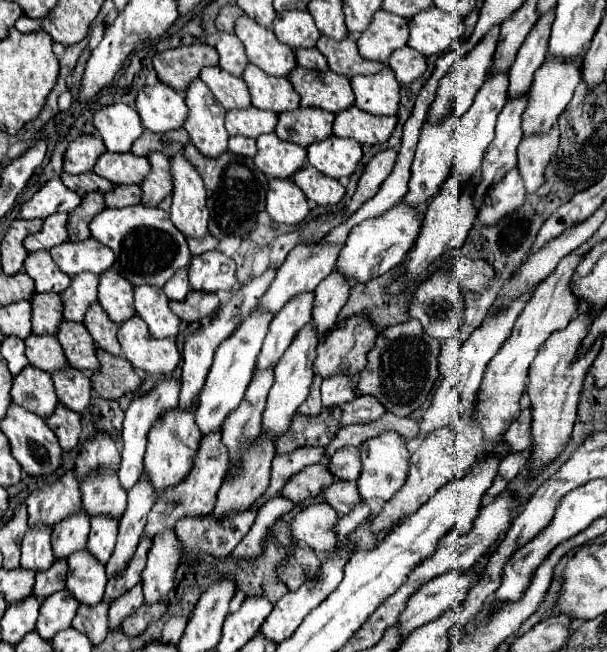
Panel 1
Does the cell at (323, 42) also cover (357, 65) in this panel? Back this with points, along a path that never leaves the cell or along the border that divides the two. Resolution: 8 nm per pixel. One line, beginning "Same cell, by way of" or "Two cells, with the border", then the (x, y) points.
Same cell, by way of (338, 53)

